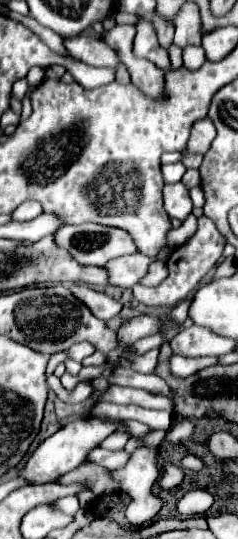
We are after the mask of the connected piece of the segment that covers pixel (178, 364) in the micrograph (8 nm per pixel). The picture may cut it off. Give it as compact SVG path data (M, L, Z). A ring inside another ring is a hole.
M172 355L168 359L170 363L170 371L172 375L176 377L186 377L186 375L194 375L196 371L208 367L208 365L214 365L218 363L216 357L198 357L198 359L188 359L188 357L178 357L178 355Z

